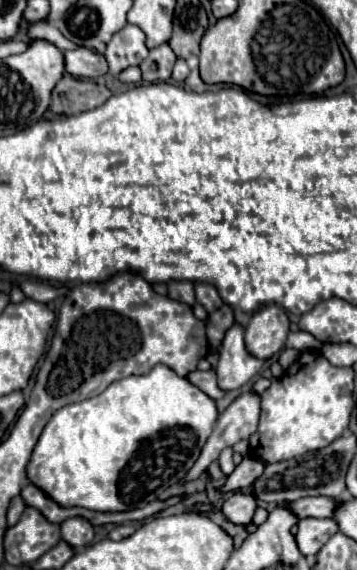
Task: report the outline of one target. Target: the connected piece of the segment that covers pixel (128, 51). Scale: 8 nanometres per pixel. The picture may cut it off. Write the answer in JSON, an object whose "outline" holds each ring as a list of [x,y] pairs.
{"outline":[[[125,24],[117,34],[113,34],[103,56],[109,64],[109,72],[117,76],[127,66],[139,66],[147,58],[147,52],[143,30],[133,24]]]}

